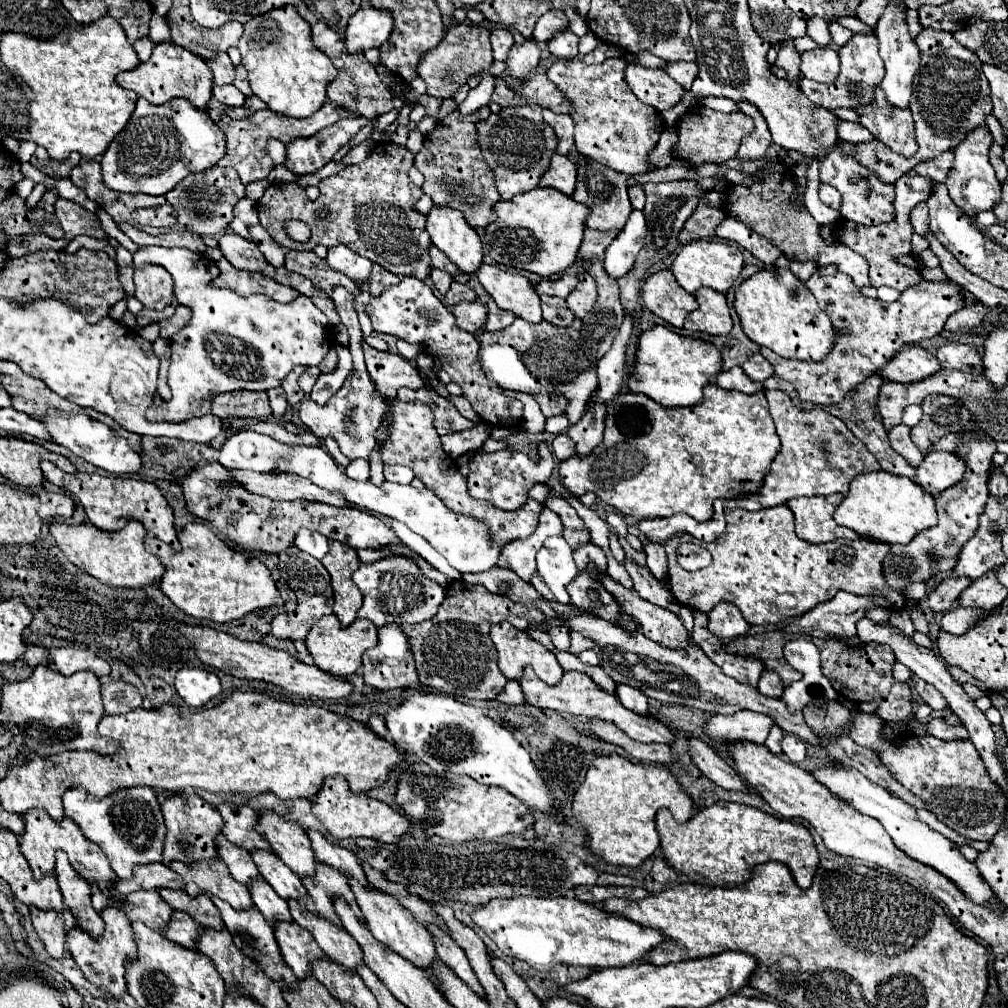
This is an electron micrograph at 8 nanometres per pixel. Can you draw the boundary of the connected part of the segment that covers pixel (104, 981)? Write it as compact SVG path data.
M107 906L101 910L101 918L105 922L105 930L99 938L89 936L89 932L85 932L83 928L75 926L67 932L67 948L73 954L77 966L83 970L83 974L87 976L89 982L93 982L99 988L105 988L105 992L113 998L121 998L127 990L125 984L125 960L135 958L137 952L137 944L131 932L131 922L127 920L125 912L117 906Z

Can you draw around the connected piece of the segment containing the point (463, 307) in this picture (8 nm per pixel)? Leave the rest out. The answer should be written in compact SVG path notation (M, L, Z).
M475 300L475 302L461 302L453 308L453 316L457 320L457 326L465 332L479 332L483 330L485 326L485 318L487 318L487 312L485 312L485 306Z

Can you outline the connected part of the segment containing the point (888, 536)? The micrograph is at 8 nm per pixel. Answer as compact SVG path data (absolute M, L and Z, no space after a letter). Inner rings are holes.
M885 470L865 472L851 482L851 488L845 494L843 502L837 506L833 520L841 526L855 530L863 538L879 540L885 544L893 542L907 544L921 530L937 524L935 498L923 494L921 486L917 486L913 480L905 476L893 476Z

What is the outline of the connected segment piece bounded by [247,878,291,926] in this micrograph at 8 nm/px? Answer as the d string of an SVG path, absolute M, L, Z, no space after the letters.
M255 878L247 884L249 894L253 898L253 904L259 908L259 912L265 916L265 920L275 926L277 922L291 920L287 900L283 900L263 878Z

